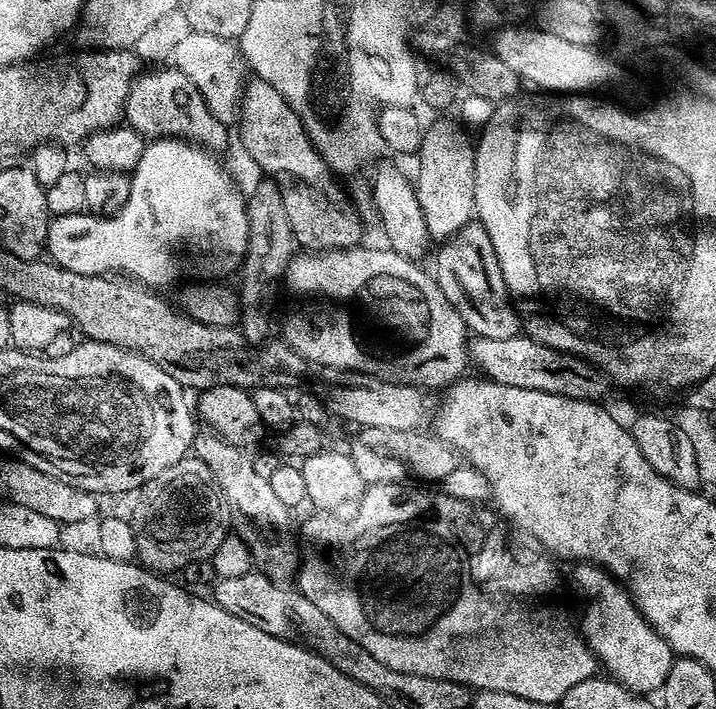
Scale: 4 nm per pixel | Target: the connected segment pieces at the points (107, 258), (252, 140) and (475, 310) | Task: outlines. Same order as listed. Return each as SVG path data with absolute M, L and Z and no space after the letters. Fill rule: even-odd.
M156 138L145 147L135 169L130 173L130 196L126 198L124 205L119 208L113 216L97 216L94 223L87 224L84 218L69 219L67 222L60 222L51 230L50 252L54 257L57 256L61 265L77 270L88 270L96 260L95 271L100 274L123 274L133 281L139 282L153 290L164 290L167 284L172 284L175 280L183 281L185 278L224 278L227 272L235 273L244 261L247 248L247 206L246 197L236 188L234 181L231 180L225 165L219 159L215 160L213 153L209 149L191 143L183 138Z
M249 79L244 85L244 97L240 99L238 127L243 145L258 162L263 175L277 184L282 192L283 205L293 231L295 243L301 249L329 252L354 248L364 236L364 224L360 212L344 193L341 181L332 167L318 154L308 140L302 126L302 118L290 110L290 102L270 86L270 82Z
M479 222L466 224L458 230L458 234L443 241L439 248L434 267L436 284L442 294L446 294L450 306L458 310L469 333L482 338L514 338L521 335L522 317L502 278L486 226Z

